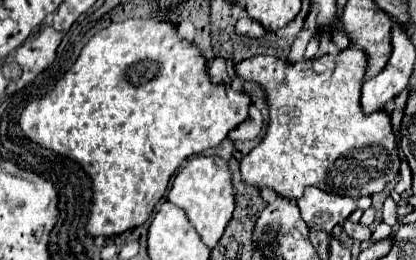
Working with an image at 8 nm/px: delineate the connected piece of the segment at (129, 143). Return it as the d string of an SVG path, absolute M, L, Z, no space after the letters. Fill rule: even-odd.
M128 18L122 22L110 24L108 28L94 34L90 38L90 42L82 48L74 66L56 82L56 86L50 92L46 92L44 96L32 100L22 110L20 126L32 142L76 160L88 172L88 176L92 178L92 190L94 190L92 198L94 200L92 200L92 210L90 210L90 218L88 218L86 228L92 236L116 236L116 234L122 234L126 230L132 230L132 228L138 228L140 224L144 224L148 220L148 216L152 214L154 206L158 204L158 200L164 196L168 182L170 182L170 176L180 168L180 164L194 154L202 154L204 150L218 146L228 136L230 130L234 130L240 122L244 122L248 118L248 108L250 108L250 96L246 92L232 90L232 86L224 84L224 82L220 82L220 84L212 82L212 78L208 76L208 70L206 70L206 58L202 56L202 52L198 50L196 44L178 36L176 26L172 26L170 22L156 22L152 18L148 18L148 20Z

